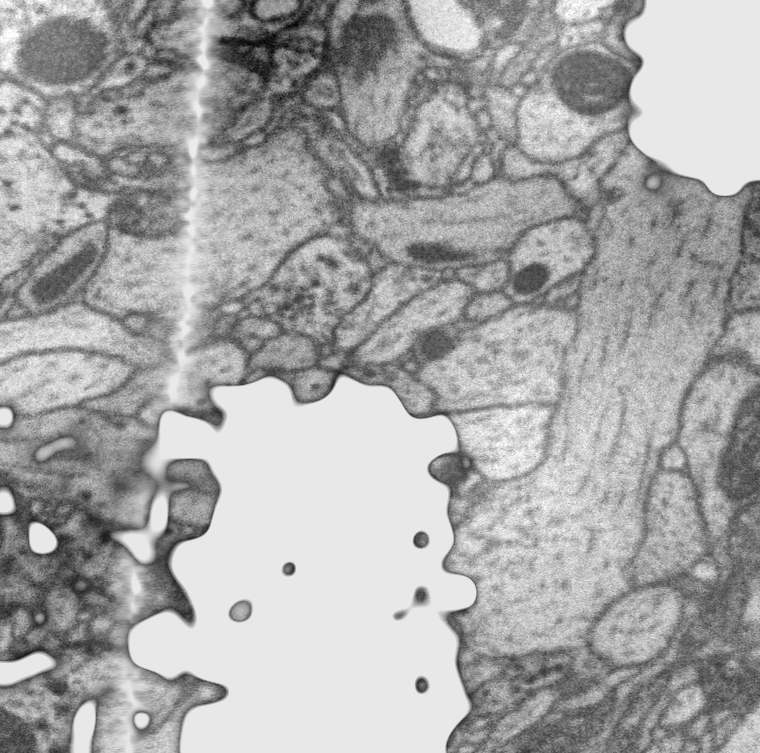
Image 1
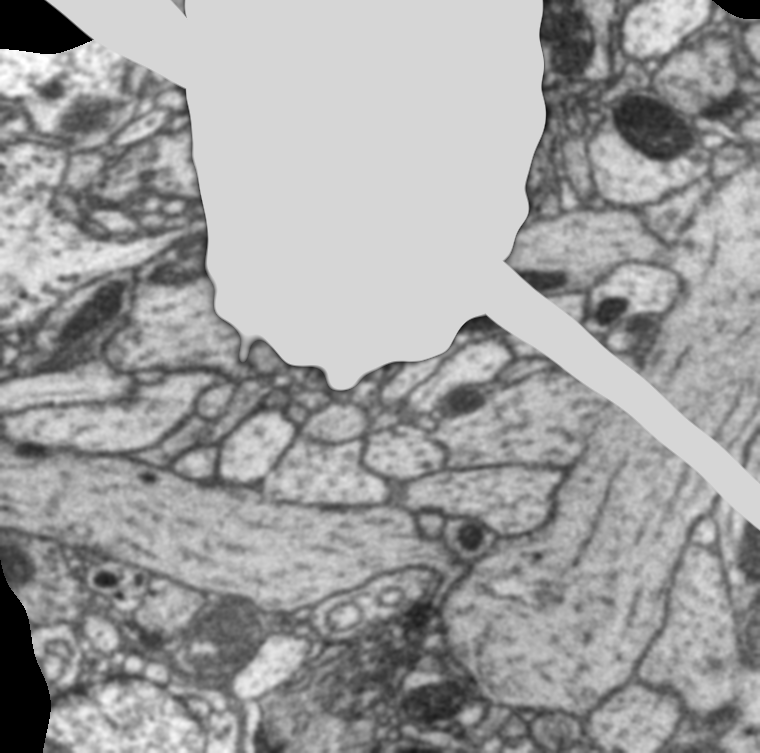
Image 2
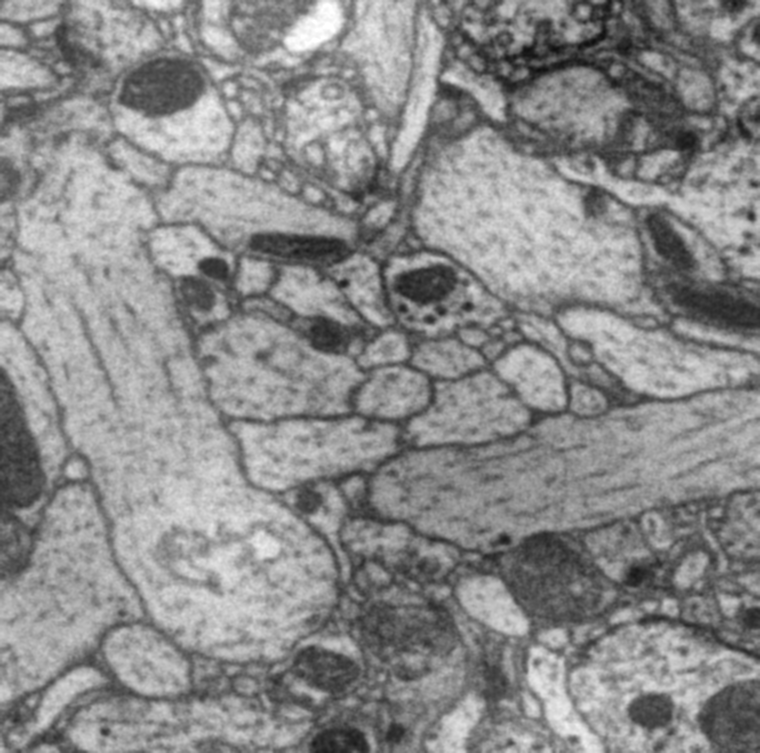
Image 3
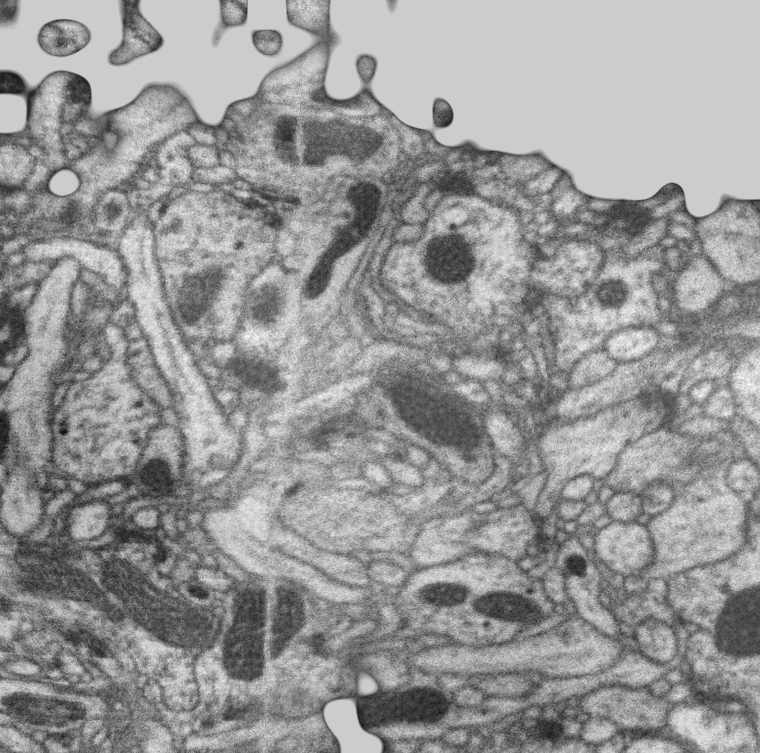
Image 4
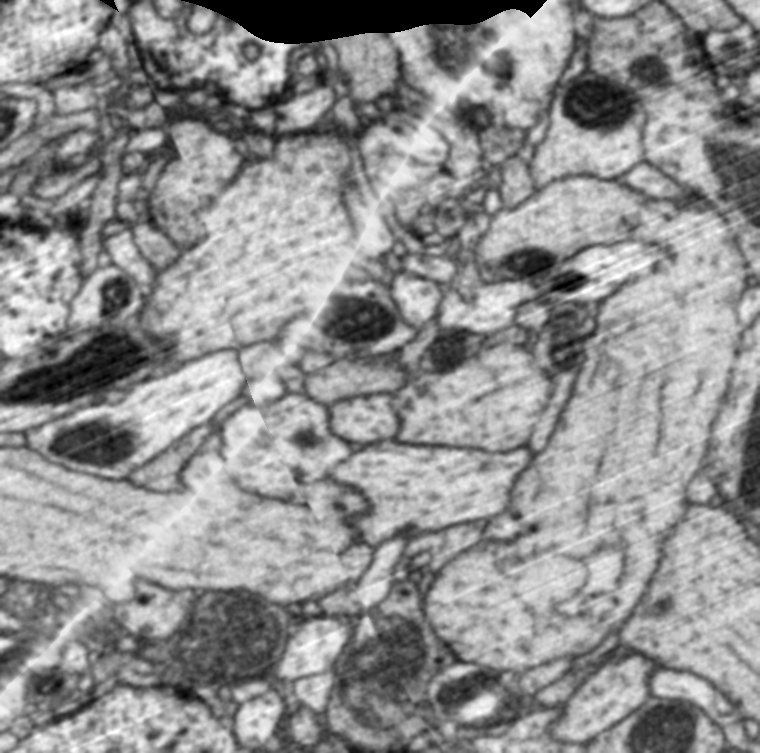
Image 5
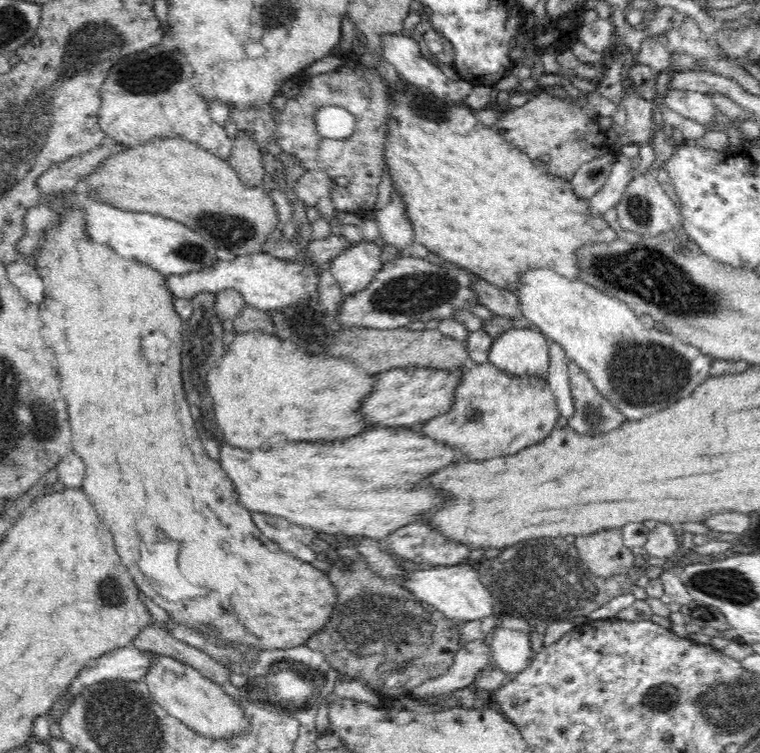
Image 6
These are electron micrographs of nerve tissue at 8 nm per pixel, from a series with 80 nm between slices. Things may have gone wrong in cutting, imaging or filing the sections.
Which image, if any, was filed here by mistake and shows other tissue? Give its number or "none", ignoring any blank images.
4

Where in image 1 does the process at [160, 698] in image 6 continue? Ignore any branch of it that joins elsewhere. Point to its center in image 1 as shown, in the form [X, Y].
[636, 628]

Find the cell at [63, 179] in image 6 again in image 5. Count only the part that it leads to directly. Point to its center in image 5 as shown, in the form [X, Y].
[645, 178]

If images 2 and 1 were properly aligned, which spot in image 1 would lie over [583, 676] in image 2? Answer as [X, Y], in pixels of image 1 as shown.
[573, 604]

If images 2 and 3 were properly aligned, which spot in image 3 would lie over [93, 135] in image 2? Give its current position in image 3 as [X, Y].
[691, 57]

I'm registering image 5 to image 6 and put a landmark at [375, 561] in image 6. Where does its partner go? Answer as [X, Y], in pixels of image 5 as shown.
[381, 577]

